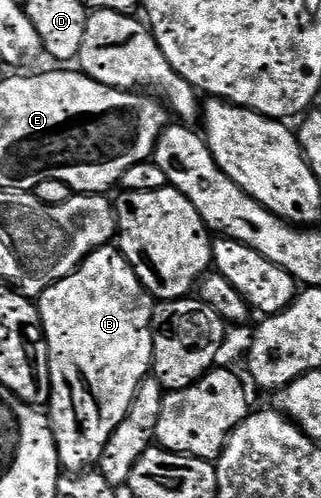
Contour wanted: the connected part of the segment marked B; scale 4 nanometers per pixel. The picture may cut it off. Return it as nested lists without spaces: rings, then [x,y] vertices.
[[[109,244],[90,253],[65,279],[50,285],[37,299],[37,304],[49,355],[51,430],[60,466],[74,475],[98,466],[101,451],[105,451],[105,443],[109,443],[109,435],[117,431],[117,423],[125,419],[137,395],[137,387],[151,373],[151,320],[156,302],[137,279],[122,251]]]

